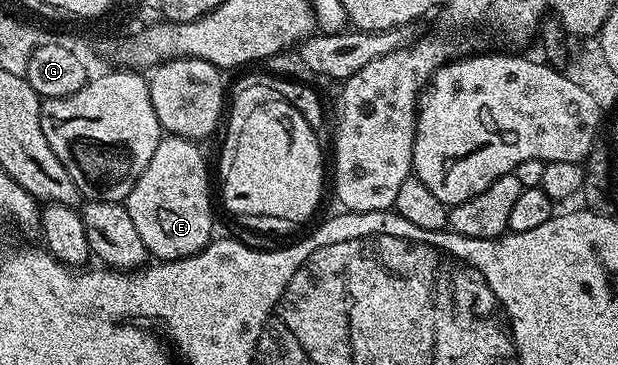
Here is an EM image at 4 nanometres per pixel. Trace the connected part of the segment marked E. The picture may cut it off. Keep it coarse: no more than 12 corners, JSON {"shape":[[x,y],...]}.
{"shape":[[164,136],[125,202],[148,254],[213,240],[207,161]]}

